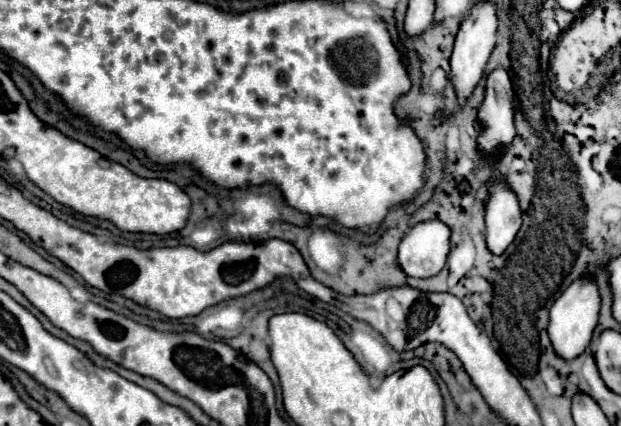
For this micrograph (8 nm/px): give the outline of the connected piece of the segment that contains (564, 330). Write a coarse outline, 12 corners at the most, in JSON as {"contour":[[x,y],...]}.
{"contour":[[578,278],[550,308],[548,336],[560,358],[588,348],[598,286]]}

